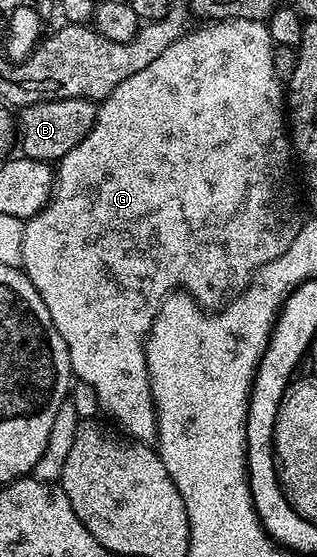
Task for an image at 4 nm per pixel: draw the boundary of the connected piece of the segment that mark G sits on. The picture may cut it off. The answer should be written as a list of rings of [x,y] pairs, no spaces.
[[[236,18],[219,20],[206,24],[207,28],[198,28],[187,31],[186,35],[181,36],[176,42],[172,42],[172,46],[168,46],[168,50],[164,50],[164,54],[160,54],[160,58],[156,58],[156,62],[152,62],[152,66],[144,66],[144,70],[140,70],[140,74],[136,74],[132,78],[120,82],[120,86],[116,86],[116,90],[112,90],[112,94],[108,94],[105,100],[97,105],[98,116],[95,118],[95,124],[92,130],[74,149],[71,150],[65,157],[57,161],[56,164],[56,179],[52,185],[52,195],[47,200],[45,206],[25,221],[26,229],[24,230],[24,242],[22,243],[22,262],[21,269],[32,282],[32,286],[36,286],[36,290],[40,294],[40,298],[44,298],[44,306],[48,306],[48,314],[52,314],[52,322],[56,326],[56,330],[60,330],[60,338],[64,338],[64,342],[68,346],[68,354],[70,355],[70,370],[71,373],[81,383],[88,384],[96,390],[96,398],[103,413],[107,412],[111,416],[111,421],[117,422],[121,429],[135,440],[150,442],[157,437],[157,414],[154,410],[153,394],[150,389],[150,380],[148,366],[146,365],[146,349],[144,341],[150,333],[150,328],[153,326],[154,320],[157,318],[159,304],[167,295],[175,290],[185,290],[190,293],[201,305],[214,306],[218,300],[220,302],[227,299],[226,295],[232,288],[235,290],[243,289],[247,282],[253,277],[254,273],[259,268],[263,268],[268,262],[272,262],[276,258],[280,258],[284,254],[284,250],[288,250],[288,246],[292,246],[292,238],[296,238],[300,227],[300,219],[294,213],[294,196],[290,193],[290,180],[286,175],[290,172],[290,156],[292,160],[292,137],[288,131],[288,116],[284,111],[284,84],[279,80],[276,74],[276,66],[274,65],[274,53],[276,45],[272,34],[270,33],[269,23],[260,20],[249,20],[248,18]]]

